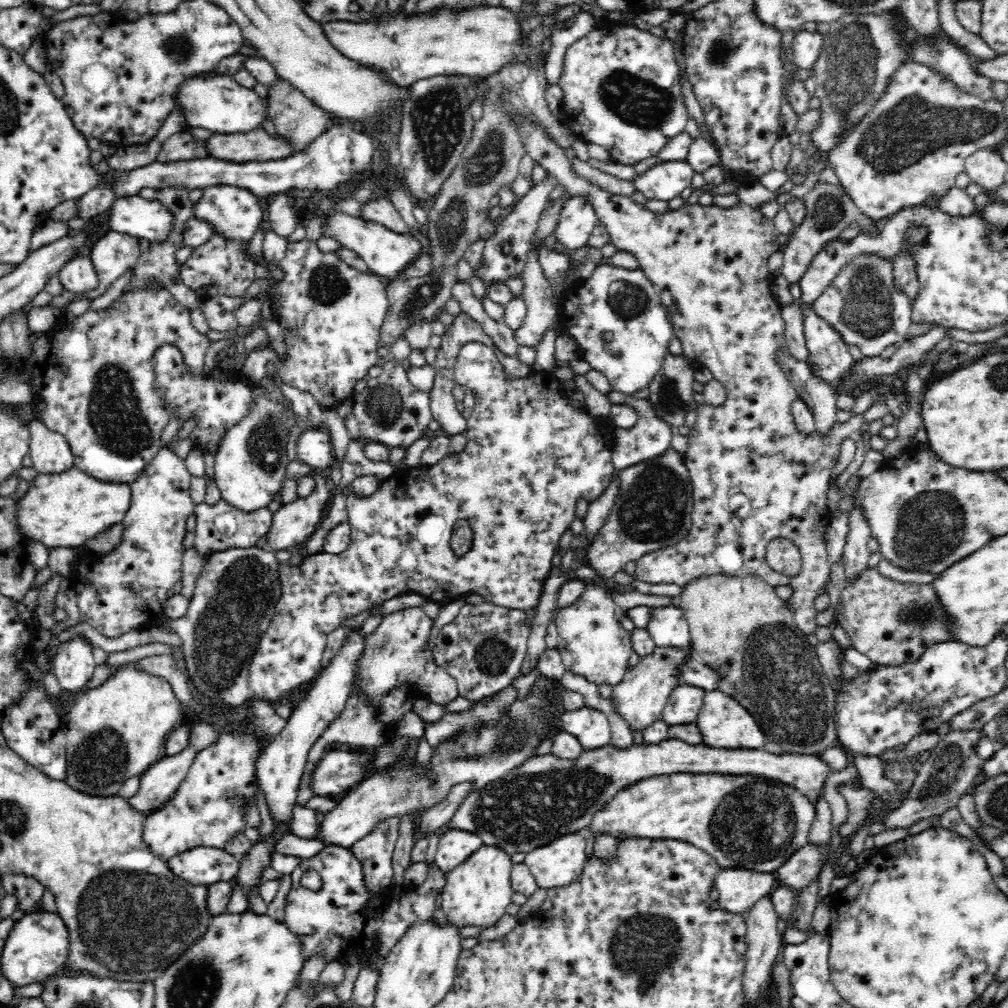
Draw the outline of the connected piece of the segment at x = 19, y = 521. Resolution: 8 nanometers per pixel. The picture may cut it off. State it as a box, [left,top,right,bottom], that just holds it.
[14,467,130,549]

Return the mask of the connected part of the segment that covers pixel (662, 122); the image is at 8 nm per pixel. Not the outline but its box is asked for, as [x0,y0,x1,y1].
[557,24,688,165]

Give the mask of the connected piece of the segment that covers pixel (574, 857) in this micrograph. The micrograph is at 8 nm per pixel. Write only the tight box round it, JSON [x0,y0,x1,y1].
[523,832,586,890]

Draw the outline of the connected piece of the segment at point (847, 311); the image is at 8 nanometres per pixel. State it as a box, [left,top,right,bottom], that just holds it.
[813,252,912,357]

